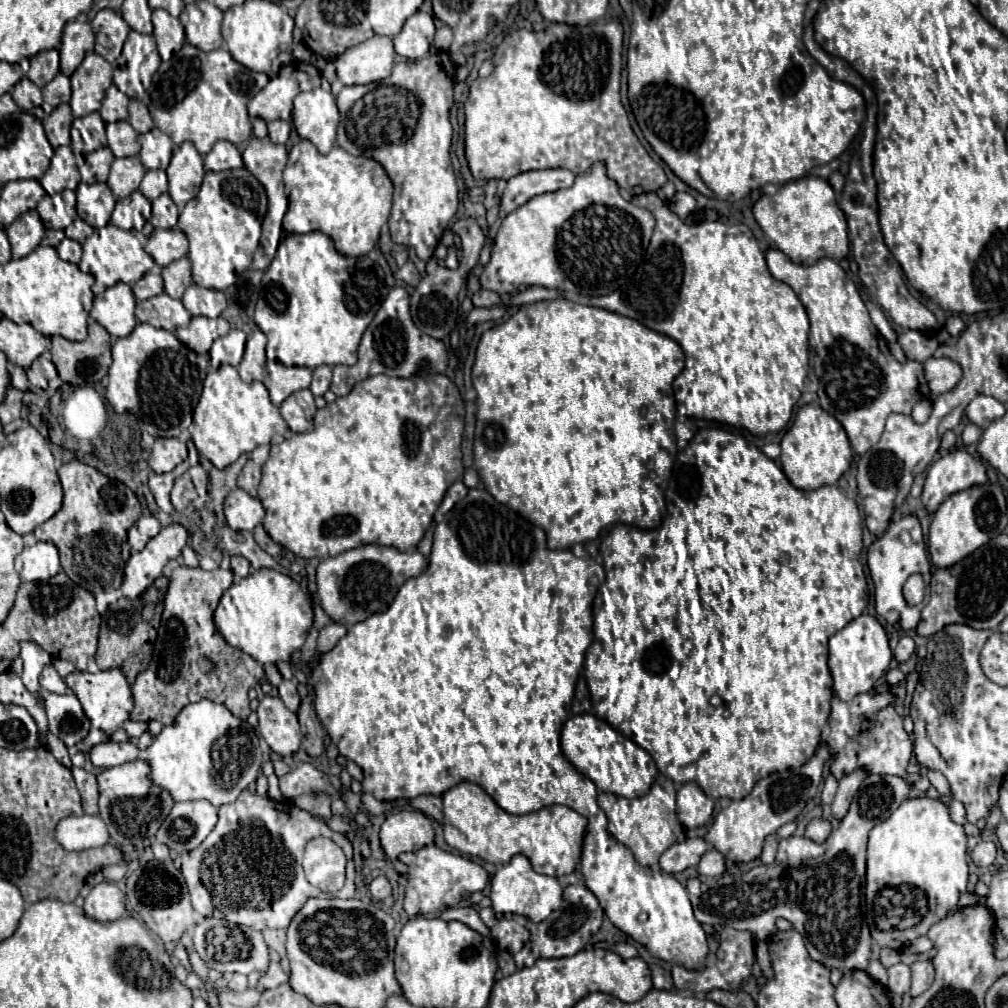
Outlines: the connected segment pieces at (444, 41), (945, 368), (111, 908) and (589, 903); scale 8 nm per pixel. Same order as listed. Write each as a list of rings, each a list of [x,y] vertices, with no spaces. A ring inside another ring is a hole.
[[[442,25],[442,27],[436,31],[432,43],[434,43],[436,51],[448,51],[448,47],[450,47],[450,43],[452,43],[452,29],[446,27],[446,25]]]
[[[930,357],[924,361],[924,375],[930,387],[930,395],[938,397],[956,387],[958,379],[962,377],[962,367],[958,367],[956,361],[946,357],[942,359]]]
[[[102,881],[98,883],[84,901],[84,911],[96,921],[116,921],[126,911],[126,897],[116,887],[116,883]]]
[[[568,885],[564,889],[564,901],[560,909],[552,911],[538,925],[532,921],[526,923],[526,929],[530,931],[530,939],[526,947],[520,953],[516,953],[516,967],[530,967],[536,959],[554,959],[554,957],[558,959],[558,957],[568,957],[582,951],[590,943],[592,935],[600,929],[602,917],[604,917],[604,911],[588,887]]]

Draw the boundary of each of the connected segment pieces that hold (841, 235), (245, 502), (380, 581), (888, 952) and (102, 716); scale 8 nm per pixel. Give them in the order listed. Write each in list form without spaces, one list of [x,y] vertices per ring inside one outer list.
[[[804,177],[790,181],[776,195],[764,195],[754,203],[754,217],[772,243],[790,257],[792,263],[812,265],[822,257],[844,259],[850,253],[848,223],[836,205],[834,189],[820,177]]]
[[[234,489],[224,501],[224,515],[234,531],[252,531],[264,519],[264,507],[256,497],[250,497],[242,489]]]
[[[362,545],[344,551],[336,557],[324,559],[316,569],[316,597],[320,607],[334,623],[346,627],[366,621],[370,615],[386,611],[402,583],[410,577],[418,577],[426,569],[428,561],[418,551],[402,553],[384,545]]]
[[[882,949],[880,951],[880,963],[888,969],[888,967],[892,967],[894,963],[898,963],[900,961],[900,953],[898,951],[894,951],[894,949]]]
[[[108,669],[98,671],[98,673],[88,673],[88,671],[74,671],[66,677],[66,685],[74,691],[74,695],[80,699],[84,713],[88,715],[92,727],[102,729],[104,733],[112,735],[124,721],[128,721],[134,701],[132,701],[132,691],[130,685],[120,669]]]

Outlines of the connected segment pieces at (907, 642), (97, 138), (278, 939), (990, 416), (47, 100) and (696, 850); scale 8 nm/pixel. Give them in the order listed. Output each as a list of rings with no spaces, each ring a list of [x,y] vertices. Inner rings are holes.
[[[904,635],[904,637],[898,641],[896,649],[894,649],[894,659],[896,659],[898,663],[902,663],[902,661],[906,661],[914,651],[916,651],[914,639],[912,639],[912,637],[908,637],[908,635]]]
[[[99,112],[75,119],[71,129],[71,140],[83,140],[85,161],[88,153],[94,153],[102,147],[108,147],[106,123],[102,121]]]
[[[264,929],[262,935],[266,939],[266,945],[272,951],[276,951],[280,955],[286,953],[286,931],[284,929]]]
[[[978,395],[978,397],[968,405],[968,409],[966,409],[968,419],[970,419],[974,425],[982,427],[982,429],[986,429],[994,419],[1002,417],[1004,413],[1006,413],[1004,405],[1002,405],[998,399],[990,397],[990,395]]]
[[[58,73],[46,87],[42,89],[42,109],[50,114],[60,103],[70,101],[70,79],[62,73]]]
[[[702,837],[686,839],[684,843],[676,843],[668,851],[664,851],[658,865],[666,873],[680,873],[686,867],[696,867],[698,859],[702,859],[702,855],[708,849],[710,849],[710,843],[706,843],[706,839]]]

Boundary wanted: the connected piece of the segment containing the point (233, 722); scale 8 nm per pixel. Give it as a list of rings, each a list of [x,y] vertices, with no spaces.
[[[202,699],[198,703],[186,705],[178,713],[176,721],[172,725],[164,727],[162,733],[154,739],[154,743],[146,751],[140,751],[130,741],[126,741],[126,743],[108,741],[108,743],[98,743],[98,745],[90,747],[88,755],[90,755],[92,765],[96,765],[100,769],[116,767],[116,765],[122,765],[122,763],[134,761],[134,759],[144,759],[152,767],[152,781],[156,785],[160,785],[162,789],[166,789],[174,801],[206,799],[216,807],[220,807],[224,803],[232,803],[250,783],[256,781],[258,771],[262,767],[262,749],[260,749],[260,739],[258,739],[256,731],[248,725],[248,721],[242,721],[236,715],[232,715],[226,705],[214,703],[210,699]]]

